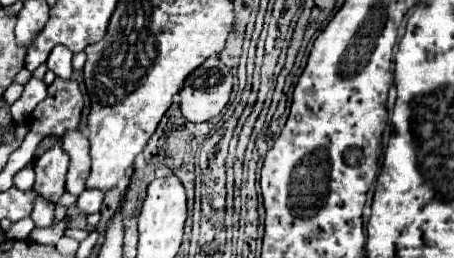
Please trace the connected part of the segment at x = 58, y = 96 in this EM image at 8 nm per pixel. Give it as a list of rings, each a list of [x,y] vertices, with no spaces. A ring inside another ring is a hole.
[[[56,78],[48,86],[48,96],[36,106],[30,116],[30,134],[24,142],[42,140],[44,136],[64,136],[66,130],[76,130],[82,114],[84,98],[74,78]]]

